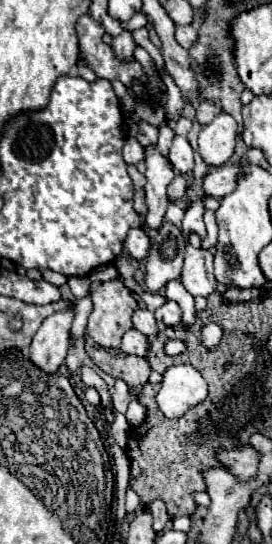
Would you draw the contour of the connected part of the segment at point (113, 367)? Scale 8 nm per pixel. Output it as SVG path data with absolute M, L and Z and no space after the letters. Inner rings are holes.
M85 337L85 349L99 369L117 379L121 377L123 381L127 381L133 397L141 395L143 385L147 383L147 377L151 373L151 367L145 357L131 357L121 353L119 349L103 349L95 345L91 337Z

